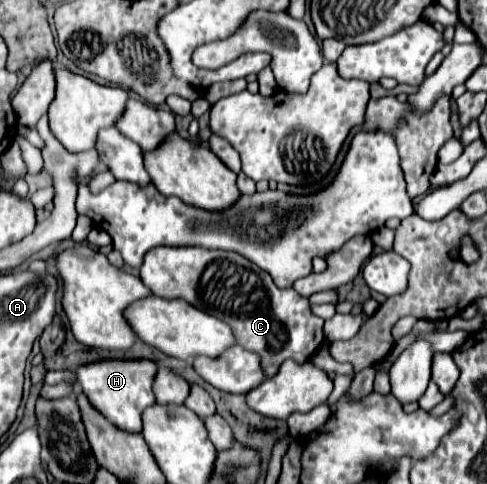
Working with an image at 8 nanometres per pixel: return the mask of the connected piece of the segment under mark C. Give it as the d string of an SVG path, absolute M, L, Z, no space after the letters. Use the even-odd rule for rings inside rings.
M155 247L143 259L141 279L153 295L165 299L181 297L201 311L207 311L209 315L223 317L231 331L235 331L235 339L239 339L239 345L247 351L255 351L259 359L263 359L265 377L273 377L285 359L293 359L297 363L307 361L323 343L323 319L311 313L309 299L301 297L293 289L279 289L267 271L259 269L255 263L237 253L213 251L203 247Z

